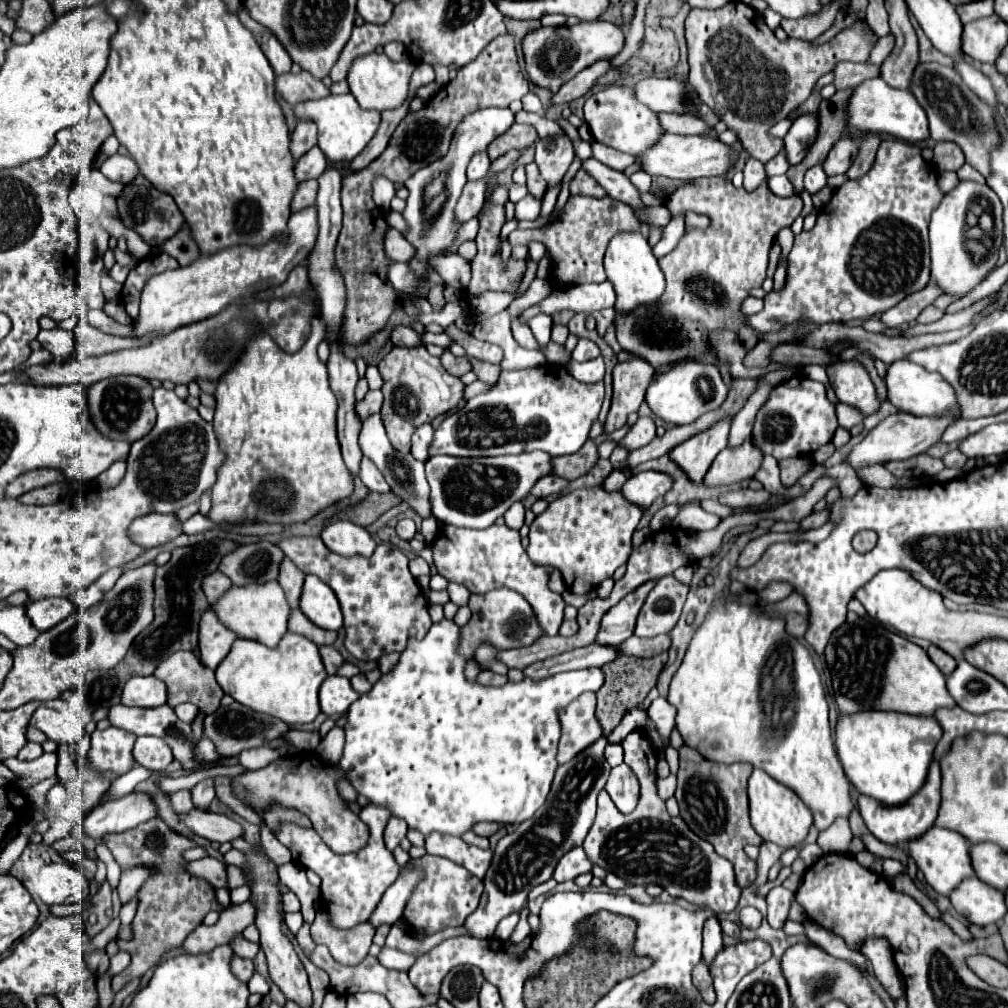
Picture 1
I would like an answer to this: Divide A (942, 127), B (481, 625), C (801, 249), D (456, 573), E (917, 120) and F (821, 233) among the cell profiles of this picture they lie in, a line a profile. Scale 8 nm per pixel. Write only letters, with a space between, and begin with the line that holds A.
A
B
C F
D
E

